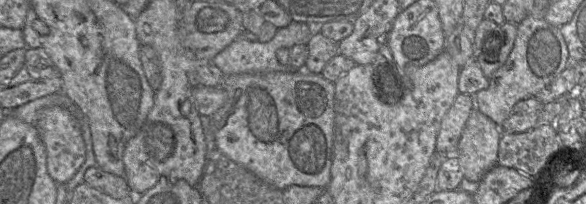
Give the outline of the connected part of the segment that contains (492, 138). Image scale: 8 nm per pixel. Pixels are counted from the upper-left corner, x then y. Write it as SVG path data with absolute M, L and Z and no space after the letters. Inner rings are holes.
M474 108L465 124L455 154L465 179L479 183L497 165L501 129Z

